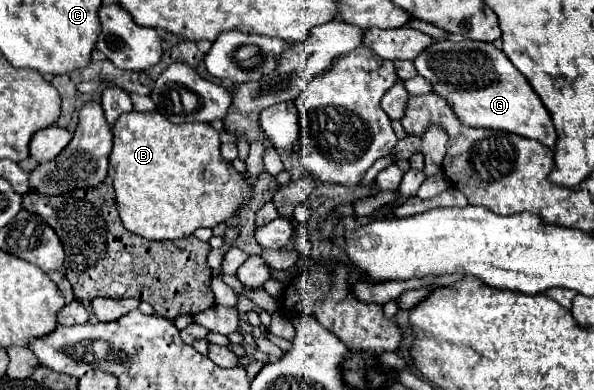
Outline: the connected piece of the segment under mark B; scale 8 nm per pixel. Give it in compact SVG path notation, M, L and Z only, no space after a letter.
M126 112L112 126L114 150L108 176L116 192L116 208L122 226L148 240L176 240L194 234L196 228L214 228L228 220L250 200L248 184L240 172L220 156L220 134L210 124L172 124L158 112Z

